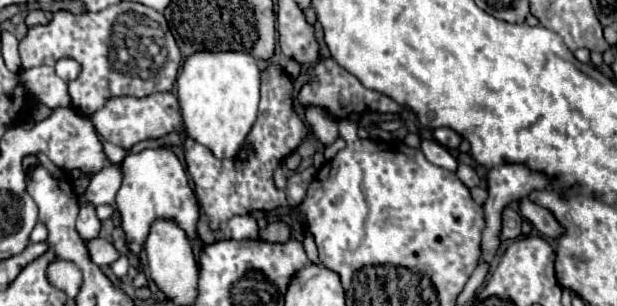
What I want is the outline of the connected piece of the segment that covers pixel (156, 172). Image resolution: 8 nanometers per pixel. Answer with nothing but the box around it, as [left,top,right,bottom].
[117,148,203,256]

